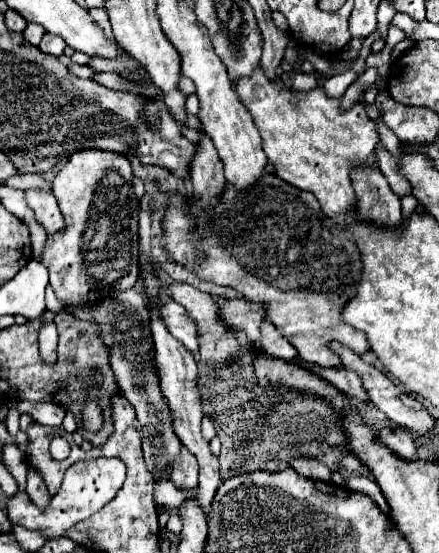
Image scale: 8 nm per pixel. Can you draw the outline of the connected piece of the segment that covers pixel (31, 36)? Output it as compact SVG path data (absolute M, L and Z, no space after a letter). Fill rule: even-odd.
M27 25L27 29L23 31L25 39L27 39L31 45L39 45L43 33L45 33L45 31L43 31L43 27L39 27L39 25Z

